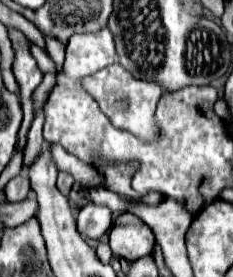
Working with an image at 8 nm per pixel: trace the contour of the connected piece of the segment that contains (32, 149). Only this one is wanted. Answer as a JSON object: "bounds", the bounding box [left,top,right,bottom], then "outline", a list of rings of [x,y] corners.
{"bounds":[23,109,45,167],"outline":[[[43,109],[35,111],[35,119],[31,123],[29,135],[27,135],[27,147],[25,147],[25,157],[23,157],[23,165],[27,167],[27,163],[31,163],[31,159],[35,159],[35,155],[39,155],[39,151],[43,149],[43,123],[45,123],[45,115]]]}

